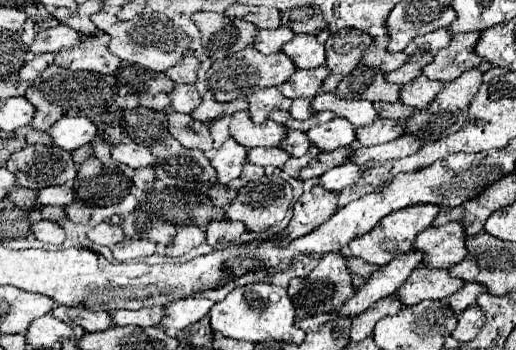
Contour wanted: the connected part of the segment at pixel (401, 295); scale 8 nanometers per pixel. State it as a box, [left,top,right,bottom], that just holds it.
[395,265,463,305]

